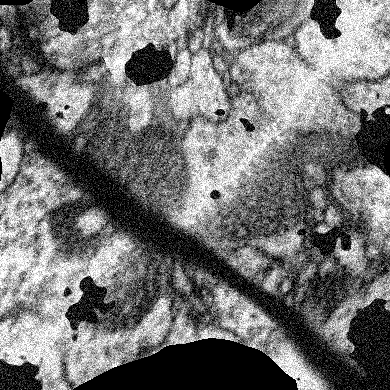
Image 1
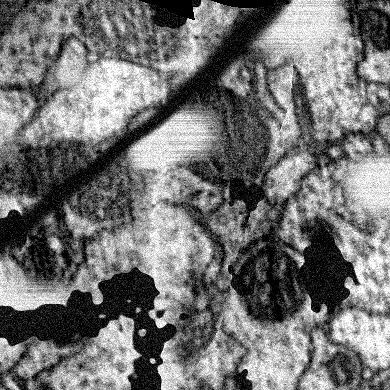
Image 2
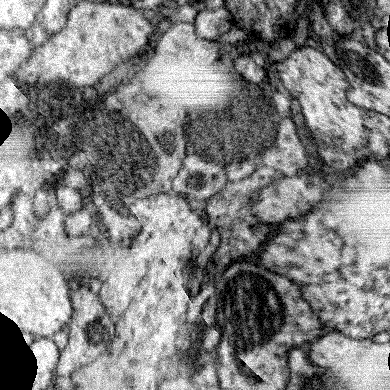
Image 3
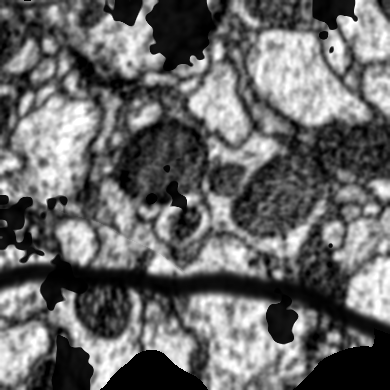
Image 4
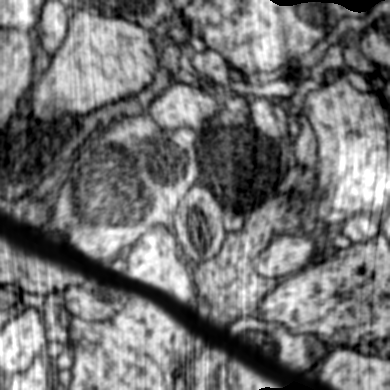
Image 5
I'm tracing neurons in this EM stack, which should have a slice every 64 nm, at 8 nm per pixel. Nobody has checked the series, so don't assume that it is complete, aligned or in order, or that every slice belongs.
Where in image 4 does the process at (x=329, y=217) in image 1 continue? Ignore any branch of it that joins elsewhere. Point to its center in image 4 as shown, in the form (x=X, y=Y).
(x=351, y=212)

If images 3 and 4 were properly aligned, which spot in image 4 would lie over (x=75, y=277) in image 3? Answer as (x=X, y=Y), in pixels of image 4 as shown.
(x=336, y=291)

